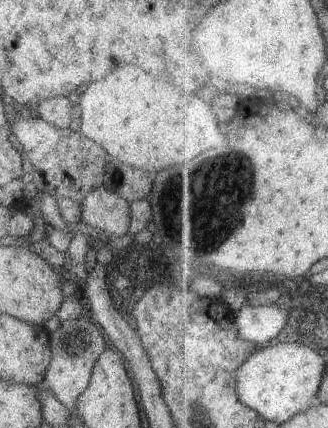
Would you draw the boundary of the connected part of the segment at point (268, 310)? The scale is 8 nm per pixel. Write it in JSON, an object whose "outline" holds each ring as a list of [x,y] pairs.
{"outline":[[[278,302],[275,304],[247,306],[235,312],[235,322],[241,338],[260,347],[278,337],[290,321],[290,309]]]}

